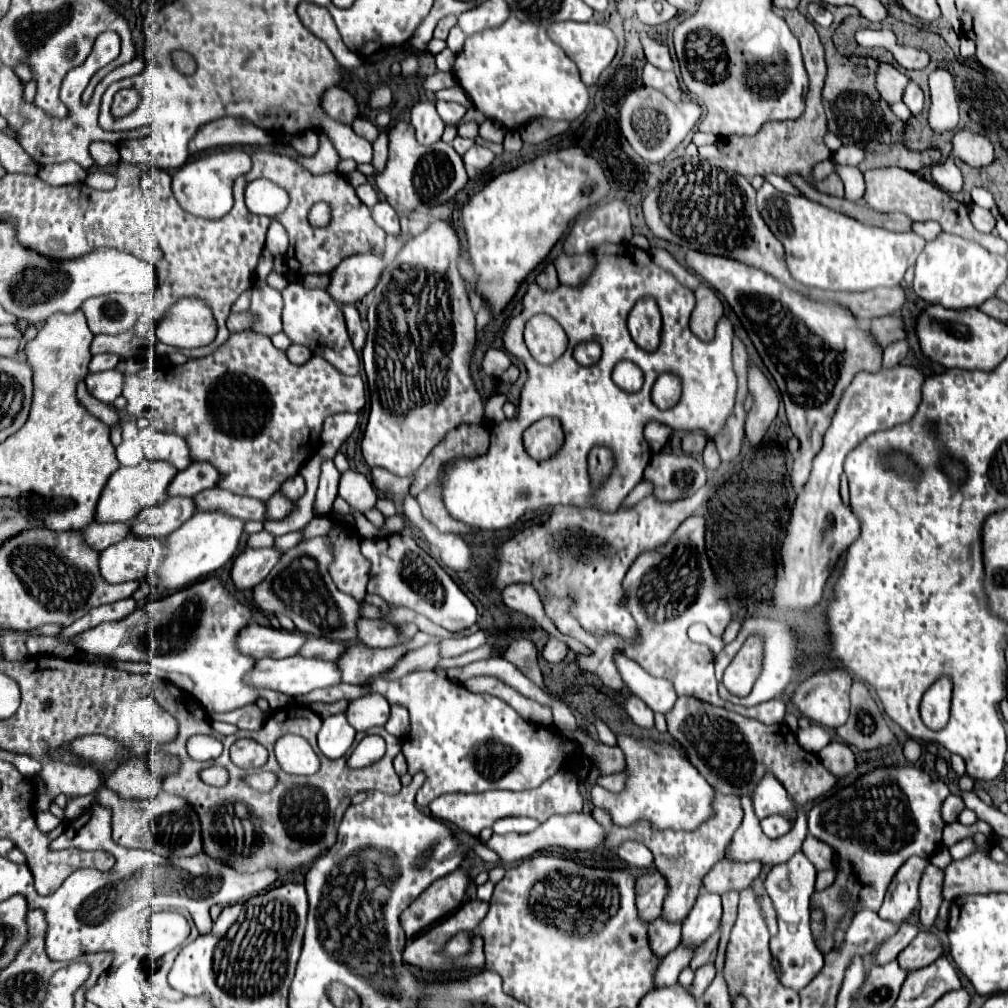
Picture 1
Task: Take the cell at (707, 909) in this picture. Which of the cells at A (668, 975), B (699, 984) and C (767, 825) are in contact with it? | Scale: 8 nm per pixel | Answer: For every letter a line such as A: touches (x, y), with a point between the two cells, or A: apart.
A: touches (689, 942)
B: apart
C: apart

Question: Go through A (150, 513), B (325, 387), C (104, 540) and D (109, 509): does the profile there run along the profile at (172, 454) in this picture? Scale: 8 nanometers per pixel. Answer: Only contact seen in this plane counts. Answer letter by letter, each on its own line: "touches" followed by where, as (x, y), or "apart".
A: apart
B: touches (176, 434)
C: apart
D: touches (163, 460)

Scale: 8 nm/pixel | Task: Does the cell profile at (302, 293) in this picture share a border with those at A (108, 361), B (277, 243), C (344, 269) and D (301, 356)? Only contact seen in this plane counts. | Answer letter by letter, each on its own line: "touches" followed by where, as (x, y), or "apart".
A: apart
B: apart
C: touches (332, 297)
D: touches (304, 346)

